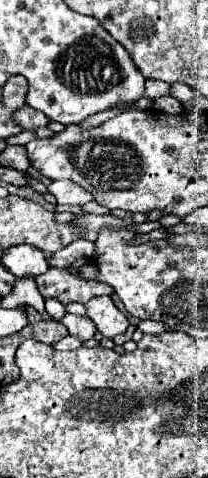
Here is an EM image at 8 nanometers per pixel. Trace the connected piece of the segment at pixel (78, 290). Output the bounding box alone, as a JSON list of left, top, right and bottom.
[36,267,114,305]

